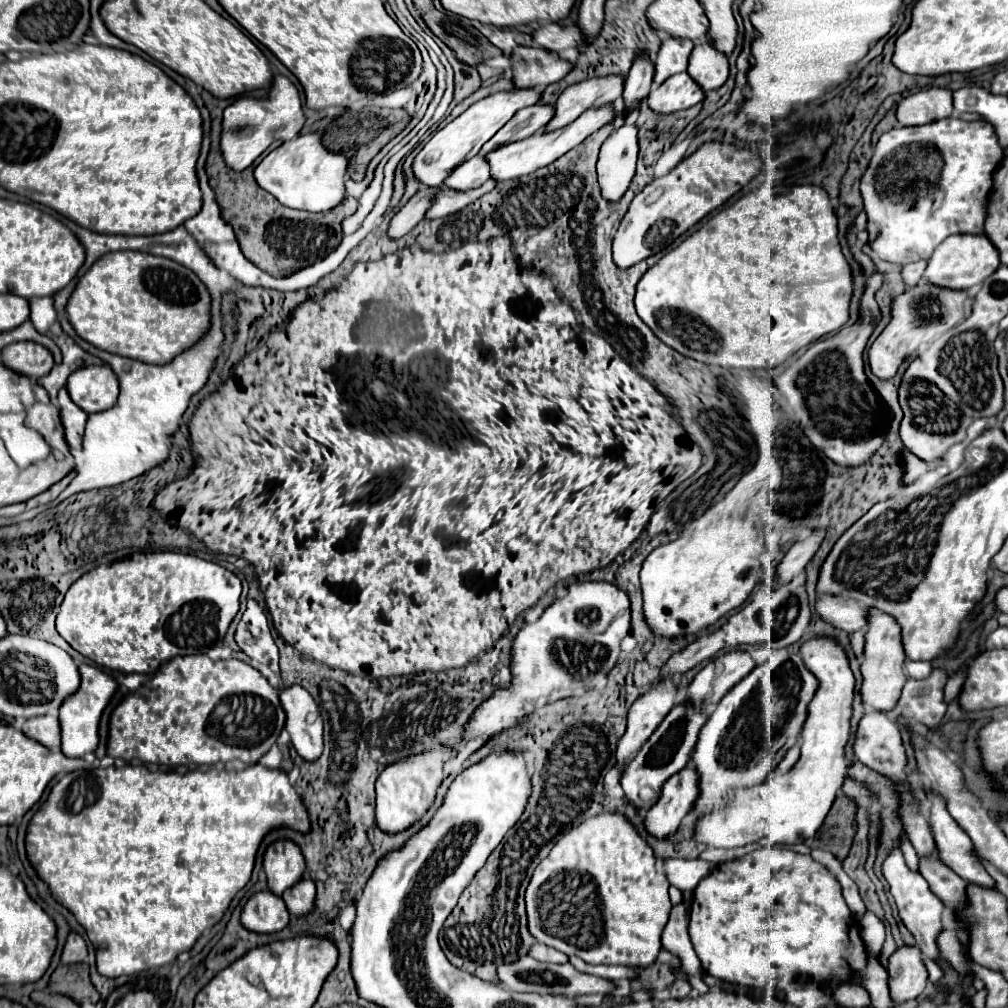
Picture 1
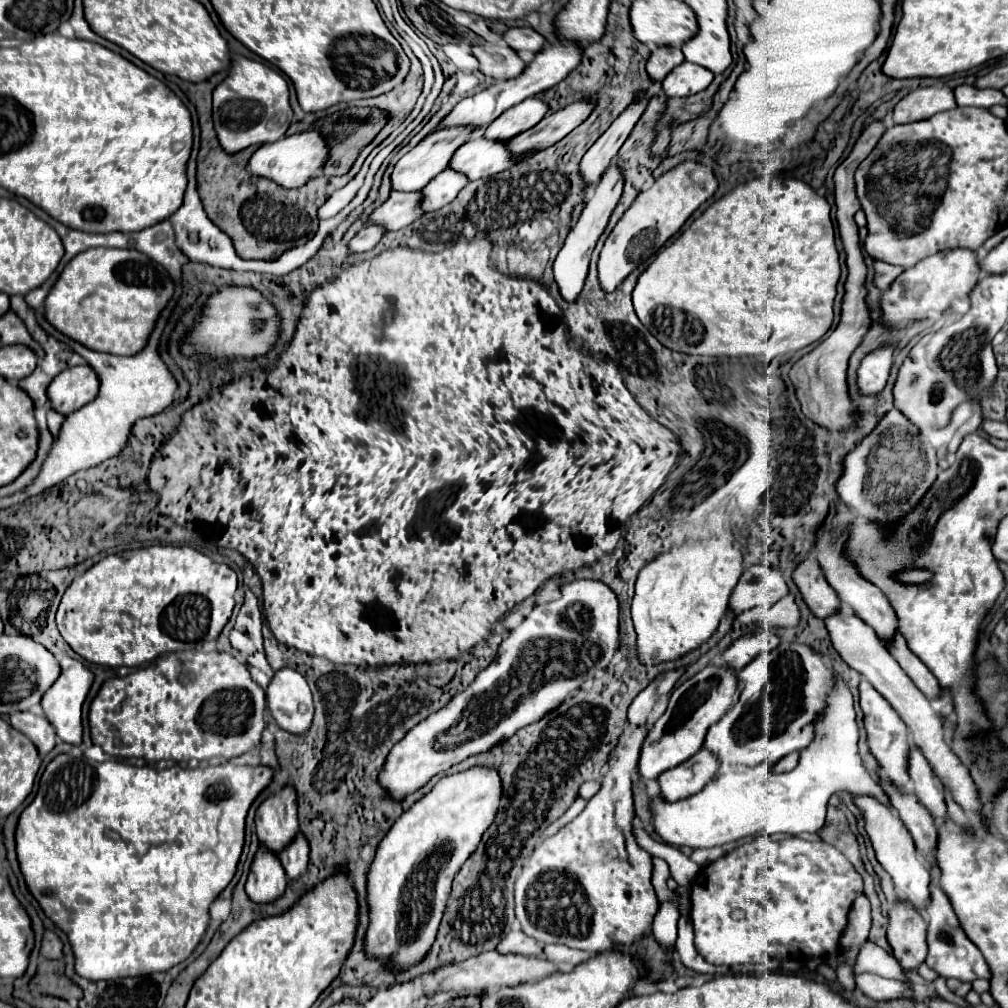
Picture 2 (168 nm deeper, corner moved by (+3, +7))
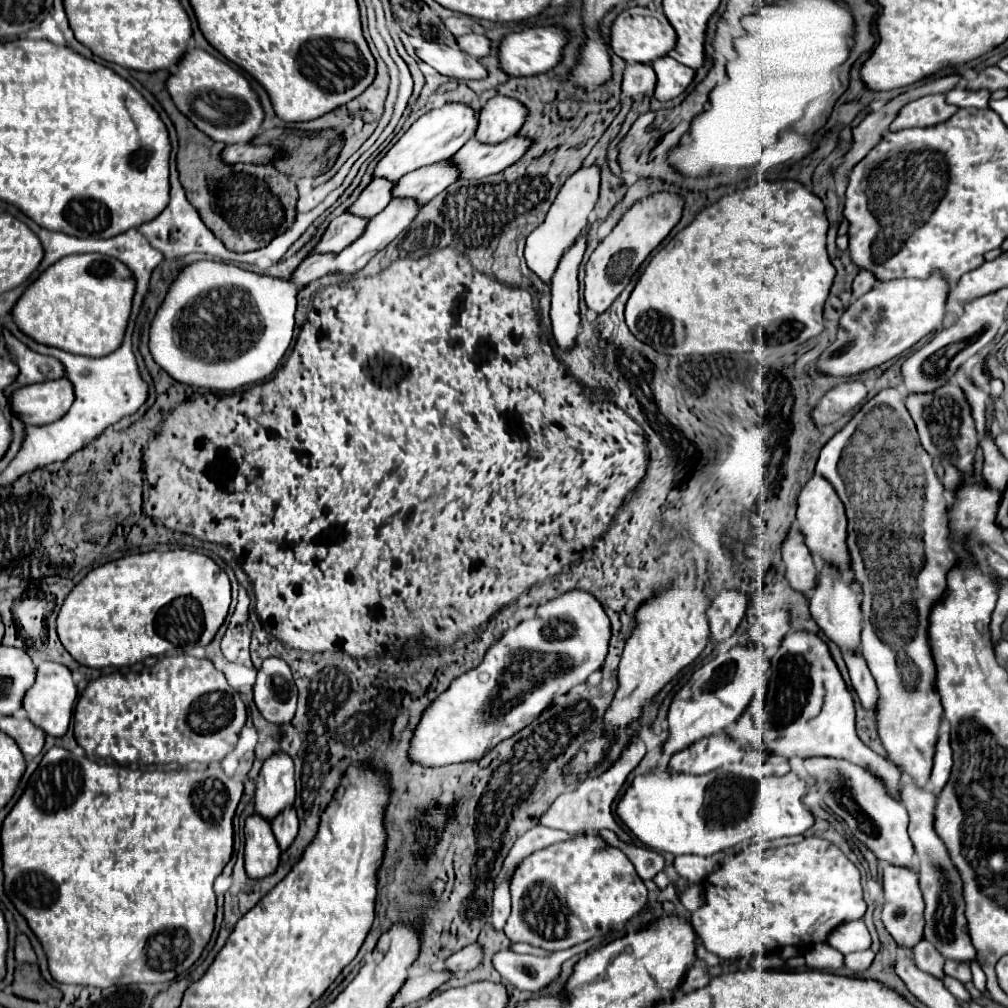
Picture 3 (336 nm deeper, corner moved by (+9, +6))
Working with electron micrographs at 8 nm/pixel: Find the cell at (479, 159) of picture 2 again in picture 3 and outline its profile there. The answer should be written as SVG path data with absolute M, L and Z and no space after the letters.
M443 160L433 166L415 170L413 174L405 174L405 178L401 178L391 188L391 198L411 198L419 206L423 206L455 180L457 180L457 170L453 168L451 162Z

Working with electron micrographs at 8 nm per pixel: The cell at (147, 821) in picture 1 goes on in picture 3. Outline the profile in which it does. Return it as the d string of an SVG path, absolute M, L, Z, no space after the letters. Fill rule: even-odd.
M51 748L43 756L39 768L29 778L29 784L23 790L17 804L3 820L1 860L3 860L3 874L5 874L5 882L3 882L5 894L13 902L17 912L27 920L29 928L41 942L53 980L57 980L59 984L79 984L79 986L95 986L95 988L125 986L125 984L157 984L157 982L169 982L177 978L181 972L185 972L187 968L191 968L213 934L215 912L217 912L213 882L233 854L233 816L241 800L241 794L243 794L243 784L233 778L227 778L219 764L211 764L207 770L141 772L141 770L131 770L121 766L99 766L87 756L79 758L65 748ZM171 938L175 938L175 962L173 962L173 948L169 944Z

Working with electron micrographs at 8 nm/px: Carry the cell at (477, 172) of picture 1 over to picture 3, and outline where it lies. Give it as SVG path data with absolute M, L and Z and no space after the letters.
M391 202L381 214L369 220L363 234L337 254L331 274L355 274L359 272L377 252L381 252L399 232L403 232L419 206L411 202Z

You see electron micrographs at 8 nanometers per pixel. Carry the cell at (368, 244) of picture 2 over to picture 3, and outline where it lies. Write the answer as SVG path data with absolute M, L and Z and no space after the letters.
M317 254L317 258L305 258L297 268L295 272L289 276L289 278L273 278L273 276L263 276L263 274L257 274L257 272L249 272L249 270L243 270L235 264L225 264L225 262L213 262L213 260L197 260L197 262L191 262L189 266L183 266L177 274L177 278L171 282L161 306L157 308L153 320L151 320L151 326L149 326L149 352L153 356L153 360L175 380L175 382L181 382L181 384L187 384L187 386L199 386L199 388L207 388L207 390L237 390L241 386L247 386L247 384L255 384L259 380L265 380L279 364L279 360L283 358L283 354L287 352L289 344L291 344L291 338L293 338L293 328L295 328L295 298L299 294L301 288L305 288L309 282L325 276L333 264L333 258L335 254Z

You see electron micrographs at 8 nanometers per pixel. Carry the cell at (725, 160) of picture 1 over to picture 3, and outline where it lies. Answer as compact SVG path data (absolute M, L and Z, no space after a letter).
M661 192L639 200L629 212L623 214L619 224L611 230L611 234L603 238L603 242L595 248L595 252L585 264L585 304L589 310L603 314L613 304L613 300L631 282L631 276L651 254L651 250L657 248L661 240L671 232L671 228L679 222L681 212L681 198L669 192Z

